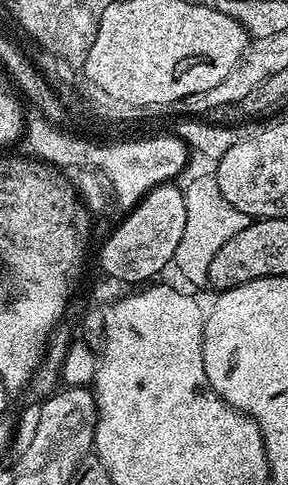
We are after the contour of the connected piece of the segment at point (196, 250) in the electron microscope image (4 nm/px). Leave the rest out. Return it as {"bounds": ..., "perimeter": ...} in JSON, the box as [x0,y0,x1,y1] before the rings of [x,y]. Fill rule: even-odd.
{"bounds":[172,174,250,287],"perimeter":[[[212,174],[201,175],[189,184],[184,184],[185,204],[187,205],[187,225],[183,237],[179,237],[179,249],[175,249],[172,266],[189,283],[197,287],[205,287],[209,282],[209,266],[215,253],[235,237],[235,233],[243,233],[247,229],[250,218],[247,213],[239,213],[231,201],[219,193],[219,185]]]}

